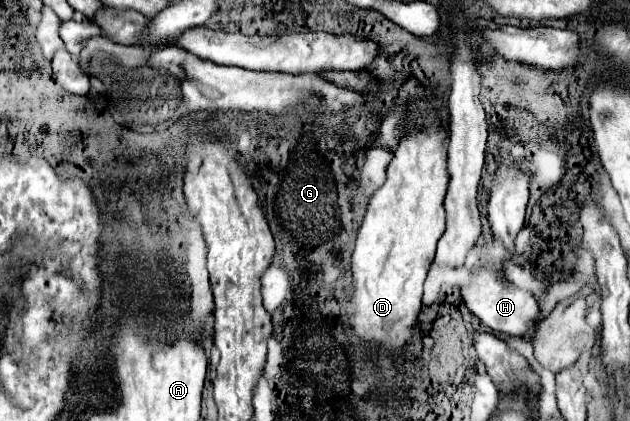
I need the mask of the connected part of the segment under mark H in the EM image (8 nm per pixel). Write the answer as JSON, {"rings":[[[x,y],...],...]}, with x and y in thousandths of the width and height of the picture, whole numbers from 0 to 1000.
{"rings":[[[760,639],[748,658],[748,686],[735,705],[738,724],[744,729],[748,743],[754,743],[767,772],[776,772],[786,786],[795,786],[802,796],[833,796],[859,753],[856,724],[849,705],[814,672],[798,667],[789,648],[776,648],[770,639]]]}

